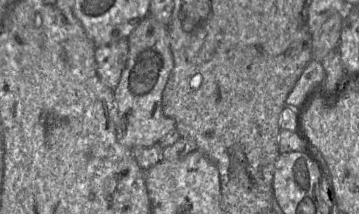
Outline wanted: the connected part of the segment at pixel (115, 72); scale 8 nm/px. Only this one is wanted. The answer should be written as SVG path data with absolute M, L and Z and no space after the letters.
M120 39L106 46L96 47L94 56L100 79L114 90L127 62L128 40Z

